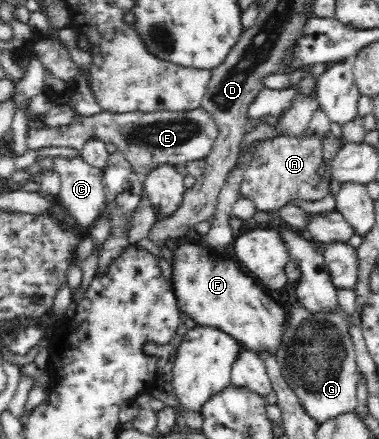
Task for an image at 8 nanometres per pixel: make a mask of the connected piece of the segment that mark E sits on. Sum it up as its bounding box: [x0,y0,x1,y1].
[26,107,219,181]

